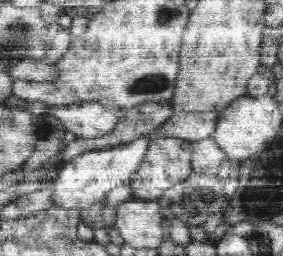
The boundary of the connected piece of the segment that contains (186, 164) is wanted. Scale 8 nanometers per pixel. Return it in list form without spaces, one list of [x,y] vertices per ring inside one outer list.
[[[163,134],[155,137],[151,142],[151,148],[145,157],[139,174],[129,182],[136,198],[159,198],[166,189],[172,188],[177,182],[189,178],[193,172],[192,168],[192,144],[183,138]]]

